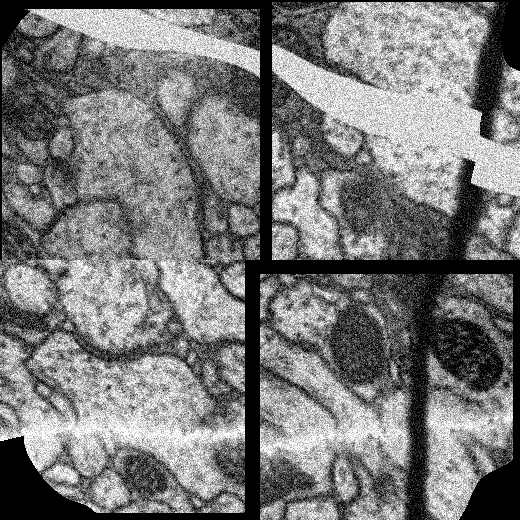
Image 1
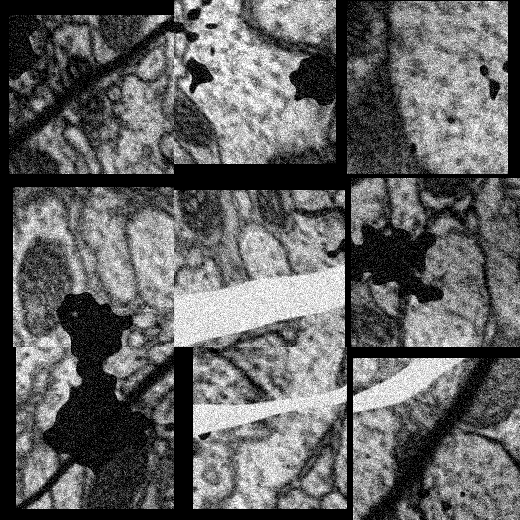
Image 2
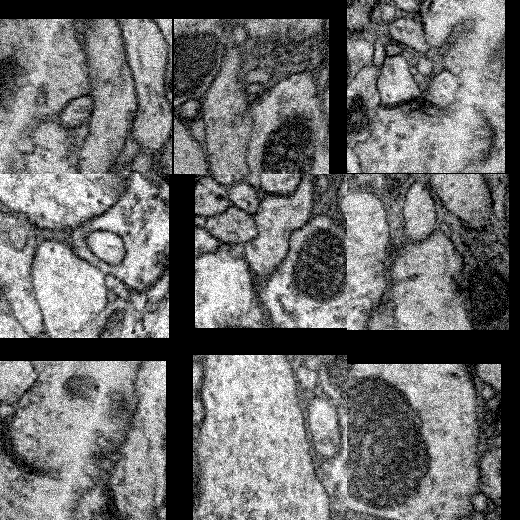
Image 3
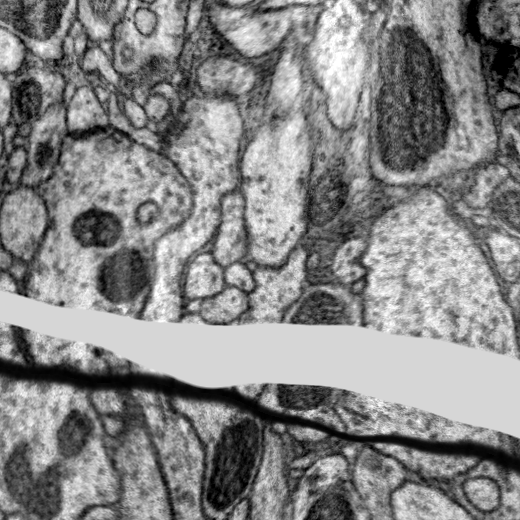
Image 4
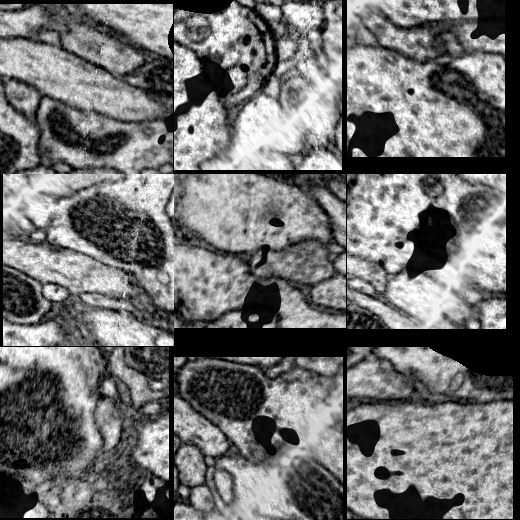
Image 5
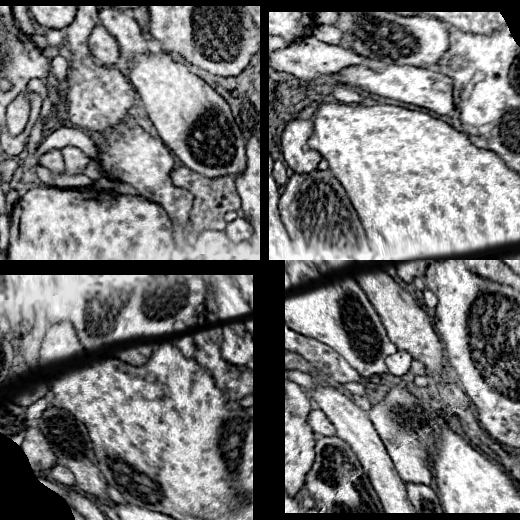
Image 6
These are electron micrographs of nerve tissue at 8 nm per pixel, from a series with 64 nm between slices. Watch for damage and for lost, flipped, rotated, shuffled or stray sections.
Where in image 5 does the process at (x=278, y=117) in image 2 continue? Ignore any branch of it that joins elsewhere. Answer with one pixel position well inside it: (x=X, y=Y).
(x=407, y=127)

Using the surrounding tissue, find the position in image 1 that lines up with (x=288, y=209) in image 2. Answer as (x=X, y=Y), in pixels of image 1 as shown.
(x=35, y=245)

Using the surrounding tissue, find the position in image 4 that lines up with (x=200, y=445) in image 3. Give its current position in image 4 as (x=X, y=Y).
(x=361, y=299)

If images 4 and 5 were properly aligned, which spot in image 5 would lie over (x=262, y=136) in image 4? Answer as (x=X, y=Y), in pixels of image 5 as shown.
(x=207, y=222)

